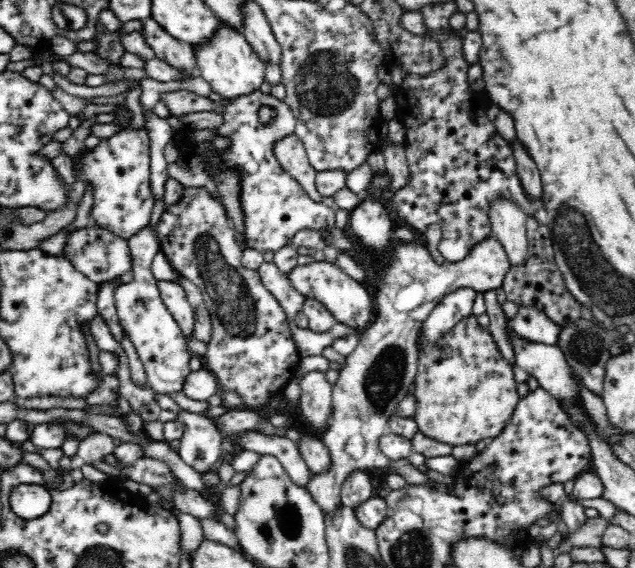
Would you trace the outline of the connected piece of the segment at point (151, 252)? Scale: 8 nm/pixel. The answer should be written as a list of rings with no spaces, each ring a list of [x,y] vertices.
[[[150,224],[127,240],[128,248],[134,254],[134,278],[129,283],[118,285],[114,291],[120,325],[143,363],[149,388],[161,395],[183,392],[186,376],[192,371],[190,358],[193,354],[187,348],[186,337],[182,335],[180,326],[160,298],[160,290],[156,284],[158,279],[150,271],[154,255],[161,251],[159,238],[156,238],[156,232]]]

